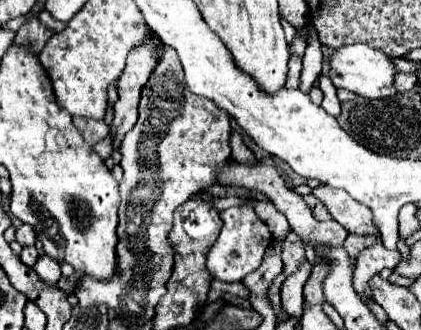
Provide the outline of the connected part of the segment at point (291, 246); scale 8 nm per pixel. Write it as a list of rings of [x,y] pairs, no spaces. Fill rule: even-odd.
[[[289,229],[287,237],[283,241],[283,263],[285,263],[283,271],[285,271],[285,275],[291,275],[301,265],[303,257],[305,257],[303,241],[299,241],[299,235],[293,229]]]

